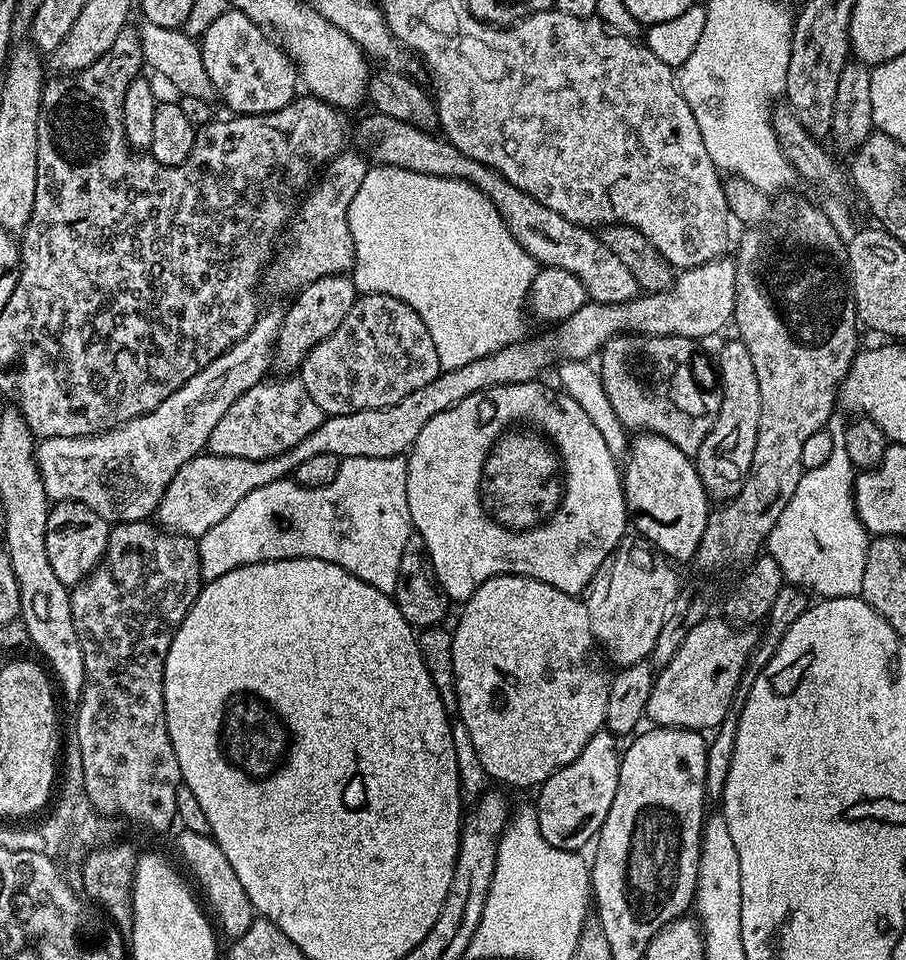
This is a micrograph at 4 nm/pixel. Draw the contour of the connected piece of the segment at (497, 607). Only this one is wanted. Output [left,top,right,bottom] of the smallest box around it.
[452,576,612,789]

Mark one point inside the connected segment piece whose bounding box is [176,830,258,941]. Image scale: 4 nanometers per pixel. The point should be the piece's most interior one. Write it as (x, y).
(230, 903)

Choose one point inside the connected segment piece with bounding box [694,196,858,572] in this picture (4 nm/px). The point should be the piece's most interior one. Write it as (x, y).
(795, 312)

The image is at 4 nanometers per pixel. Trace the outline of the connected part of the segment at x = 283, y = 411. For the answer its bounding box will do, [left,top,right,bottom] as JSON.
[207,378,324,460]

